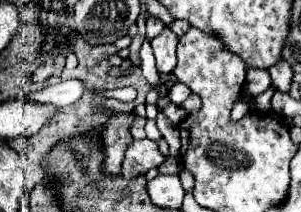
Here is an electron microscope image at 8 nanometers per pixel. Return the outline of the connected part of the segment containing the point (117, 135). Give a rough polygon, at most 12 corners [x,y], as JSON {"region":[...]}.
{"region":[[121,113],[103,131],[101,173],[121,175],[131,117]]}

